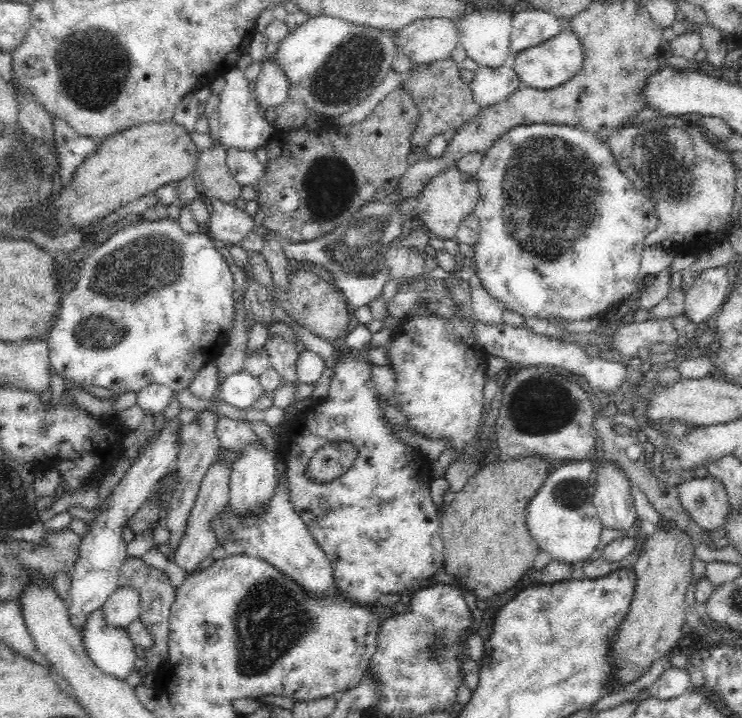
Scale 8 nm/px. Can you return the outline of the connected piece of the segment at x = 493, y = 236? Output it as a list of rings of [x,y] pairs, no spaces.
[[[530,124],[530,125],[522,125],[516,128],[512,128],[509,132],[506,132],[483,156],[482,164],[478,169],[478,172],[475,176],[475,181],[478,183],[479,188],[479,199],[475,204],[475,209],[473,210],[473,215],[478,219],[480,225],[480,238],[478,238],[478,242],[474,244],[473,249],[475,251],[475,258],[471,259],[470,263],[476,263],[476,279],[482,280],[482,284],[484,289],[488,291],[496,300],[498,300],[503,307],[507,307],[514,312],[518,312],[522,316],[539,316],[540,318],[547,318],[549,320],[550,315],[560,316],[562,319],[568,320],[582,320],[589,319],[592,317],[600,317],[603,313],[608,312],[612,307],[621,306],[620,302],[622,300],[626,300],[629,296],[632,296],[635,292],[637,292],[637,280],[638,276],[640,276],[640,264],[642,258],[642,252],[645,248],[645,236],[656,228],[657,223],[657,212],[654,208],[654,203],[650,202],[642,191],[638,190],[638,187],[634,185],[634,183],[624,175],[618,161],[611,154],[610,148],[606,143],[602,143],[602,140],[597,139],[590,132],[586,132],[586,130],[581,127],[572,127],[566,125],[556,125],[556,124]]]

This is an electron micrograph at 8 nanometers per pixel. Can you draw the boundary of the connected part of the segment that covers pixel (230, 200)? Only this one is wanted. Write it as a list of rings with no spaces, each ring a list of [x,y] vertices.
[[[212,146],[199,151],[195,177],[199,181],[201,196],[206,201],[233,204],[242,196],[243,186],[231,175],[225,158],[224,147]]]

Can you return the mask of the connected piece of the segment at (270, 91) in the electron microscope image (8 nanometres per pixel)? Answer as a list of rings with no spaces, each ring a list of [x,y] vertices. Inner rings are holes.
[[[276,60],[264,62],[255,83],[254,96],[262,113],[270,108],[282,106],[288,96],[290,84],[282,69],[276,65]]]

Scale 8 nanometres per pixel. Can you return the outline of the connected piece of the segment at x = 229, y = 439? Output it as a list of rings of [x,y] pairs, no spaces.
[[[226,416],[218,418],[216,433],[223,448],[237,454],[252,444],[265,447],[264,440],[252,429],[251,423],[242,419],[233,420]]]

